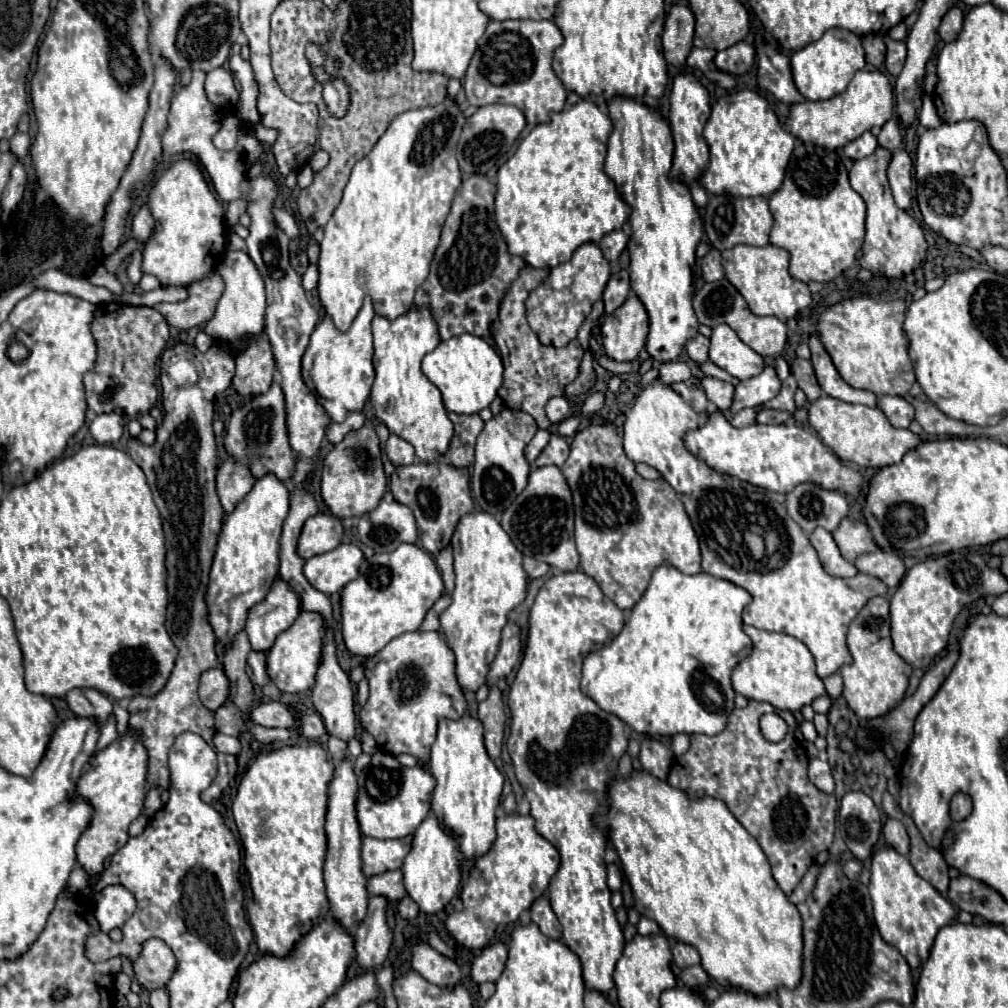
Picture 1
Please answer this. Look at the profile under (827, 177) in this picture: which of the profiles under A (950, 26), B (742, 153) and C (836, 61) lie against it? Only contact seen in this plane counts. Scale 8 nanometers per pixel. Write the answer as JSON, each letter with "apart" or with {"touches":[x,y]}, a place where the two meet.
{"A":"apart","B":{"touches":[784,171]},"C":"apart"}

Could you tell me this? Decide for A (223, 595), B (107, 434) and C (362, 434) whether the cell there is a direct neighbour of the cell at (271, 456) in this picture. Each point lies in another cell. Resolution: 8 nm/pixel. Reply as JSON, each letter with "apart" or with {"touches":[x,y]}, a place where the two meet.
{"A":{"touches":[275,475]},"B":"apart","C":"apart"}

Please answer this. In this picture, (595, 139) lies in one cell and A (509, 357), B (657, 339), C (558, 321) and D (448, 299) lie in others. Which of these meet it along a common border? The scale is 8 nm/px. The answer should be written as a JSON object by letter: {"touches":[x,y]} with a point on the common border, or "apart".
{"A":{"touches":[536,267]},"B":{"touches":[604,163]},"C":{"touches":[573,252]},"D":{"touches":[500,229]}}

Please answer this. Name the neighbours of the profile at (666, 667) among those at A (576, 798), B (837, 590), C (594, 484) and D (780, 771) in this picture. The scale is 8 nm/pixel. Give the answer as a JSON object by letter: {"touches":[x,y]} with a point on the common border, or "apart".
{"A":{"touches":[581,678]},"B":{"touches":[734,584]},"C":{"touches":[651,576]},"D":{"touches":[717,732]}}

